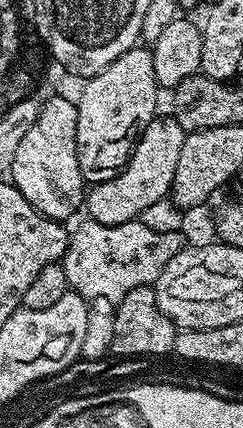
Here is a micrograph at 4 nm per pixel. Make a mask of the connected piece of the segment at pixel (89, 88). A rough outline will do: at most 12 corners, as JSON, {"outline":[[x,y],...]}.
{"outline":[[151,49],[83,83],[78,164],[110,180],[158,114]]}

